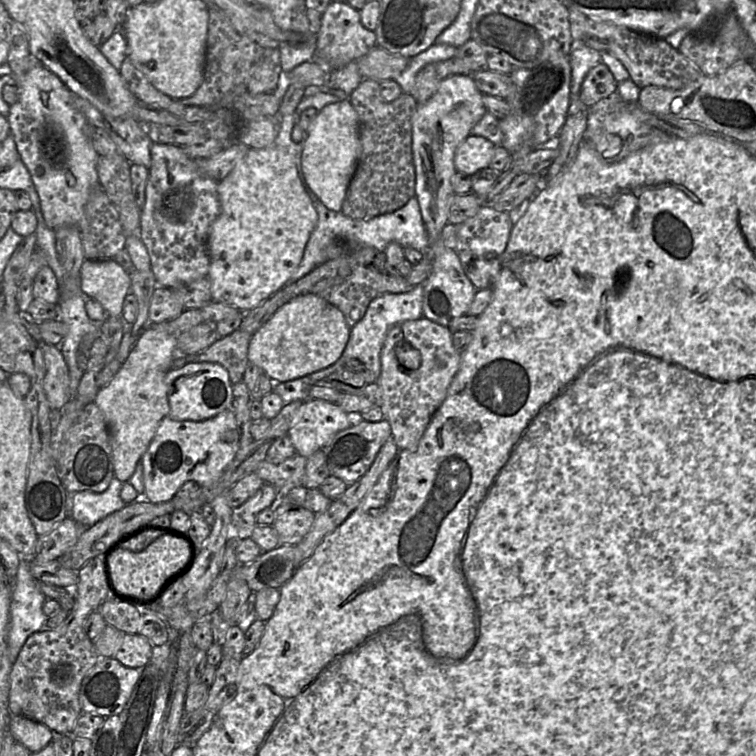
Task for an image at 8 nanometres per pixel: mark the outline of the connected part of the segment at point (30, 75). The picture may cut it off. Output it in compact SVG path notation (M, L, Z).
M41 62L34 64L23 76L13 76L19 91L18 101L10 106L7 120L21 161L27 167L39 195L41 212L48 227L77 226L84 217L85 205L90 195L100 186L97 172L99 154L87 135L89 124L75 107L73 94L63 81Z

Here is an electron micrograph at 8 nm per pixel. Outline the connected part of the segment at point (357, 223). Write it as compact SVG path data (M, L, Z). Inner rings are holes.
M412 197L406 205L394 212L382 214L371 219L351 218L341 211L336 212L328 209L321 201L316 202L315 208L318 214L317 225L307 242L301 263L286 281L285 286L296 282L317 265L327 261L327 247L339 239L355 241L379 251L385 251L391 242L397 242L403 248L411 247L422 252L429 250L430 241L416 197Z

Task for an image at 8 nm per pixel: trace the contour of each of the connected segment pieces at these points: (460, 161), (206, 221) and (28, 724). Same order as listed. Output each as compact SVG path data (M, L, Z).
M469 135L457 148L454 165L469 176L490 167L495 145L483 136Z
M153 142L150 153L151 164L145 203L140 210L139 235L147 248L158 286L175 288L208 274L210 226L221 211L219 181L202 175L197 170L196 161L179 145Z
M11 715L8 731L16 742L23 744L31 753L38 752L52 742L54 733L44 724L23 716Z

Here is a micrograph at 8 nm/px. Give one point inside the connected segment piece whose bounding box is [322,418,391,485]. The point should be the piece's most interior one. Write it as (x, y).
(350, 453)

